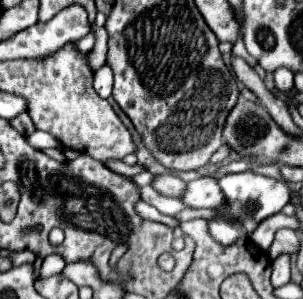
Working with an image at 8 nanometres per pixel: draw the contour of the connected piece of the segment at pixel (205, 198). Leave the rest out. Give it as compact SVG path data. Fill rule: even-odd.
M200 176L194 182L188 182L180 200L188 208L218 208L224 204L224 198L220 196L218 180L210 176Z

